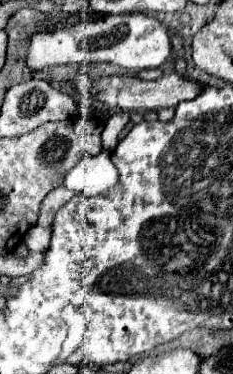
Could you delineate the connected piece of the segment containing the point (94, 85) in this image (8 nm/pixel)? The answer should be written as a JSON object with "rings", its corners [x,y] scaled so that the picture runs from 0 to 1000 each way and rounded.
{"rings":[[[348,184],[313,211],[305,227],[365,259],[408,259],[416,270],[433,270],[459,286],[511,286],[528,297],[674,297],[700,286],[760,286],[760,275],[777,270],[811,270],[845,254],[845,243],[871,233],[845,217],[820,211],[785,211],[760,195],[717,195],[691,211],[665,217],[614,217],[588,201],[451,201],[451,206],[416,206],[399,211],[391,195],[373,184]]]}

